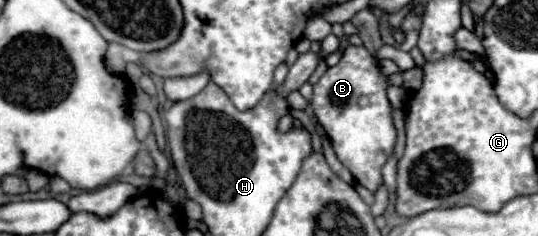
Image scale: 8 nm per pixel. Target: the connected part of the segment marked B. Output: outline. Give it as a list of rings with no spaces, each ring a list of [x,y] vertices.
[[[349,45],[341,61],[329,67],[313,85],[313,113],[331,139],[337,159],[353,173],[355,181],[371,193],[381,185],[381,167],[393,153],[397,137],[391,119],[391,103],[385,95],[387,87],[387,77],[379,71],[369,51],[355,45]]]

